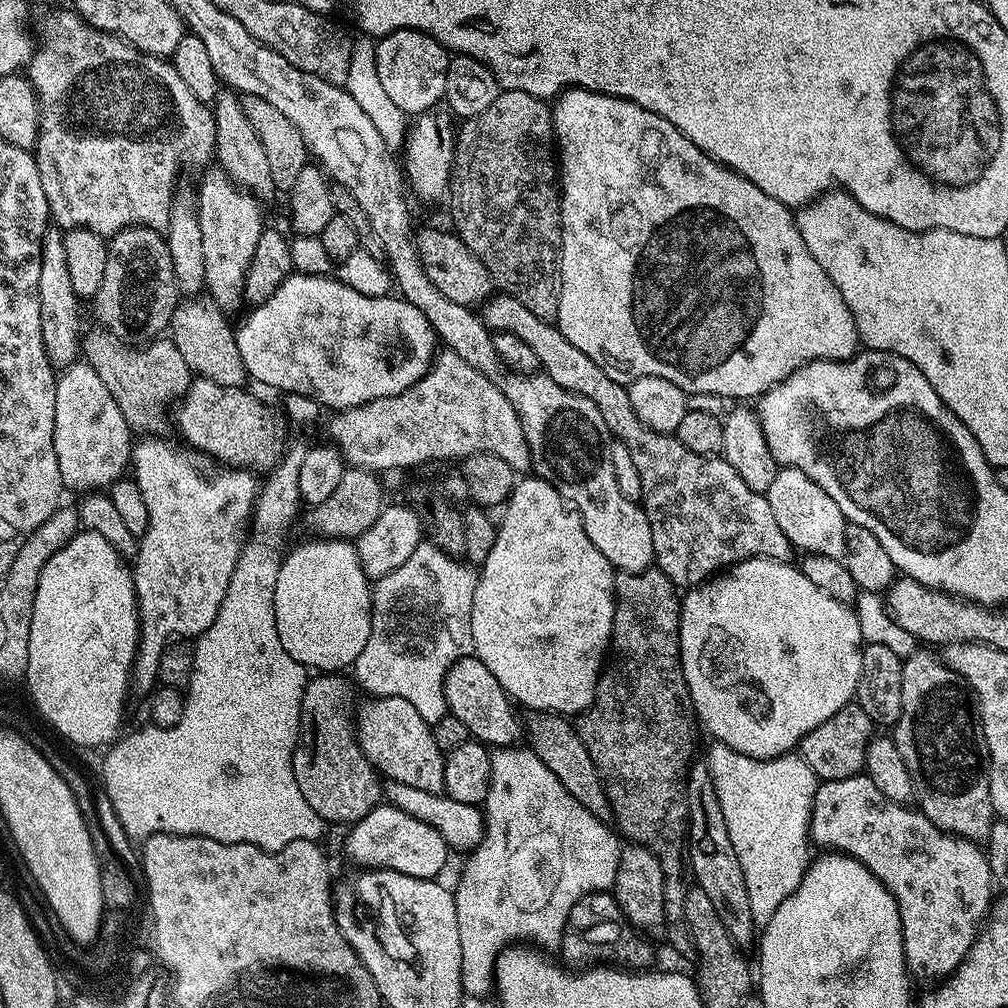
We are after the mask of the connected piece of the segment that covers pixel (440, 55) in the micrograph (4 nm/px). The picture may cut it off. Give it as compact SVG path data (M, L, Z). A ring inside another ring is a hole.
M399 28L389 36L376 40L378 58L378 78L386 90L386 95L405 114L423 114L437 107L444 100L446 90L446 70L450 53L433 36L413 28Z

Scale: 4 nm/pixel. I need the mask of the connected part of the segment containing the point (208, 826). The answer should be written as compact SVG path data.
M291 443L276 468L267 475L269 476L268 480L265 484L263 481L262 487L257 493L253 519L250 524L250 535L247 537L238 562L234 566L234 574L230 574L230 586L226 586L226 598L222 598L222 606L218 610L214 622L195 641L192 650L192 677L186 685L182 722L178 722L173 728L147 726L148 728L140 728L137 732L130 733L129 736L127 734L121 735L103 753L103 755L105 754L104 792L108 795L113 810L116 811L117 822L124 827L124 832L128 836L140 836L139 838L157 836L158 834L205 836L206 838L214 838L223 844L253 844L266 849L267 852L277 852L290 846L290 842L319 841L324 828L326 829L326 821L312 809L310 802L306 802L306 798L302 798L302 790L298 790L298 782L294 778L294 770L292 769L292 751L296 748L296 737L300 734L302 694L305 686L308 685L310 672L303 664L294 662L294 658L290 658L290 654L286 654L286 650L282 650L282 642L278 638L278 626L274 618L274 586L286 550L283 536L293 522L299 508L302 508L301 491L298 489L299 467L302 466L308 449L306 444L292 445Z

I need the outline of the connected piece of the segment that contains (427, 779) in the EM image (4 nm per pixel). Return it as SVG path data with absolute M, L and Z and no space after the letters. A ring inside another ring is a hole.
M368 698L360 708L360 720L358 716L358 739L364 755L381 777L389 776L396 784L418 786L418 790L443 793L445 753L435 741L433 725L427 724L406 698Z

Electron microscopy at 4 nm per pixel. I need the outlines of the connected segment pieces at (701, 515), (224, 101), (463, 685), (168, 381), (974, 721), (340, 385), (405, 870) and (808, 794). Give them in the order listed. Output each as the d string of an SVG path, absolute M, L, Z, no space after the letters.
M507 294L493 295L483 305L482 319L493 333L509 332L522 338L522 342L526 342L526 346L530 346L530 350L538 354L543 375L574 394L582 394L582 398L590 398L590 402L598 406L598 414L602 414L605 429L611 435L613 432L615 439L628 447L634 458L634 466L638 466L638 478L642 478L639 503L650 522L650 534L654 534L655 567L660 568L662 574L666 574L668 581L677 589L691 590L705 583L713 574L727 570L741 560L763 558L784 562L789 559L788 539L786 534L782 534L774 513L770 511L767 495L750 490L750 486L746 486L746 482L738 478L734 466L730 466L719 455L699 456L694 454L694 450L686 450L686 446L682 446L675 435L647 428L638 418L638 414L634 414L634 406L630 406L627 387L614 382L614 378L610 378L604 373L602 366L598 366L598 362L590 362L590 358L586 358L586 354L582 354L582 350L578 350L574 342L570 342L560 333L553 321L534 318L532 311L526 310L526 306L518 302L518 298Z
M220 90L214 99L212 117L216 123L216 154L219 167L224 169L228 177L239 188L255 196L261 202L267 202L271 196L277 195L274 182L270 178L270 165L266 159L266 149L258 134L254 134L254 126L250 126L250 118L246 118L246 110L242 110L240 96L232 90Z
M474 654L464 656L444 675L444 697L448 703L448 712L464 722L469 737L475 738L493 749L511 748L521 743L525 735L521 713L508 691L486 670L486 666Z
M93 326L82 336L82 356L91 368L106 382L106 390L114 394L122 418L136 434L160 434L164 428L164 411L168 400L182 398L192 385L194 374L180 356L176 343L170 338L152 341L147 346L126 346L104 328Z
M924 651L928 652L912 652L903 657L902 710L894 725L898 754L902 754L902 762L906 762L910 788L924 817L931 824L936 824L941 832L976 842L987 837L994 823L992 795L988 789L990 761L984 728L980 725L978 705L972 689L962 677L949 668L937 653L936 656L932 653L935 651Z
M303 274L288 275L281 282L281 285L274 290L274 294L261 304L255 305L251 309L253 312L241 324L238 324L238 327L235 329L238 354L242 354L242 362L246 366L249 377L253 381L256 379L258 383L265 384L268 388L277 388L280 394L292 393L298 397L311 397L324 410L327 410L327 408L332 408L331 410L357 408L366 402L374 402L378 398L402 394L410 386L414 386L414 382L418 382L428 373L428 369L434 359L434 353L438 348L436 331L432 329L430 322L422 314L422 310L418 310L418 306L414 306L402 298L391 300L388 296L370 295L367 291L360 291L344 284L339 278L331 280L328 274L318 276L305 276Z
M378 806L370 814L351 825L348 836L348 852L364 864L365 869L389 868L398 874L408 874L419 880L439 877L440 848L442 841L438 830L395 806Z
M727 746L717 749L706 757L706 763L712 771L714 790L734 854L742 866L750 914L756 926L763 926L770 922L774 910L796 892L810 863L810 821L818 778L803 758L761 762Z

